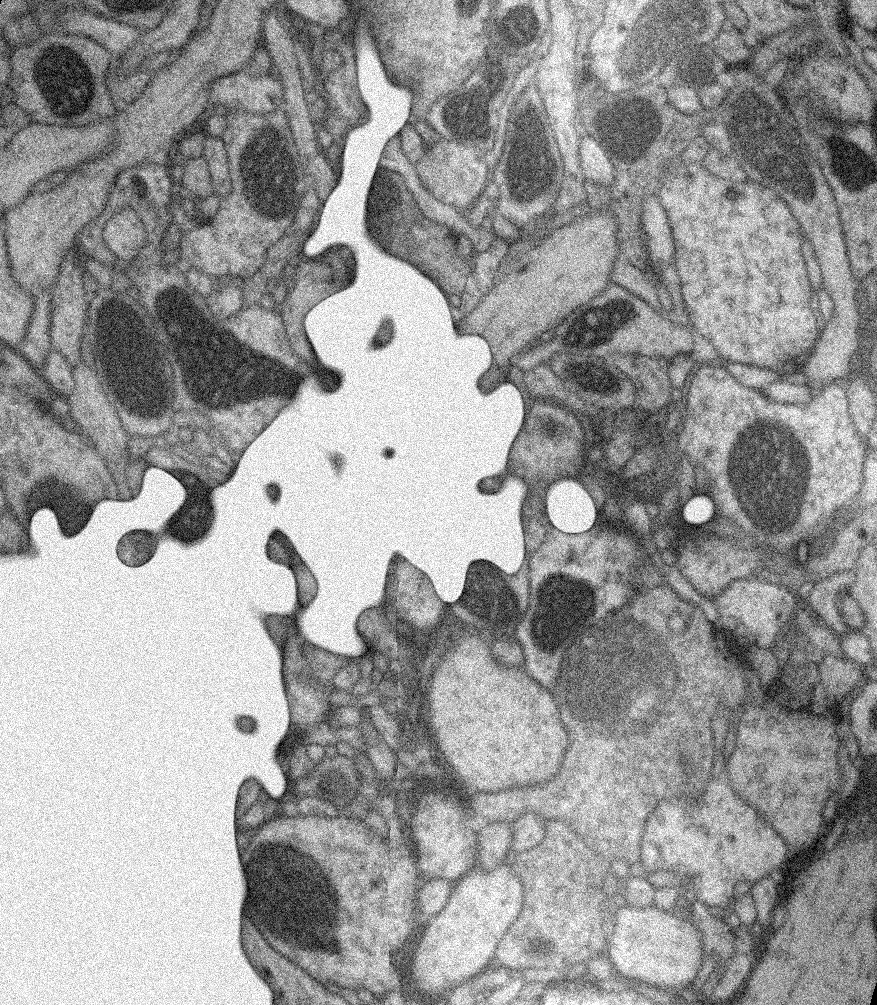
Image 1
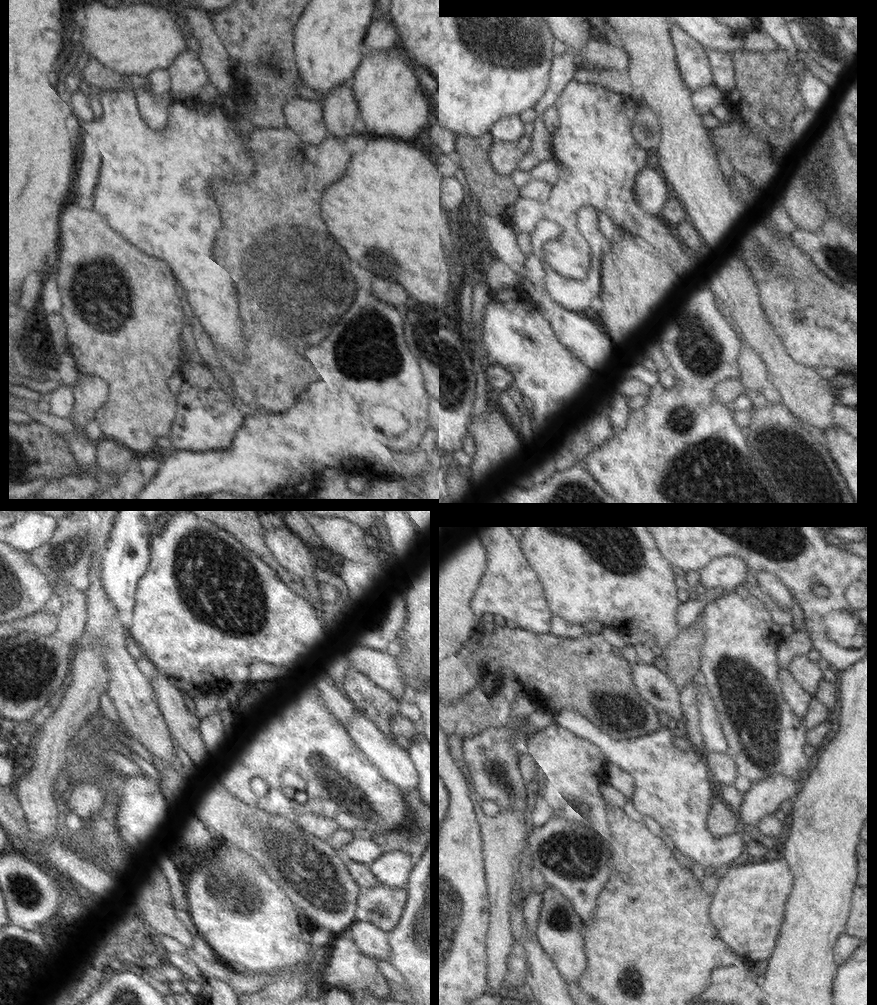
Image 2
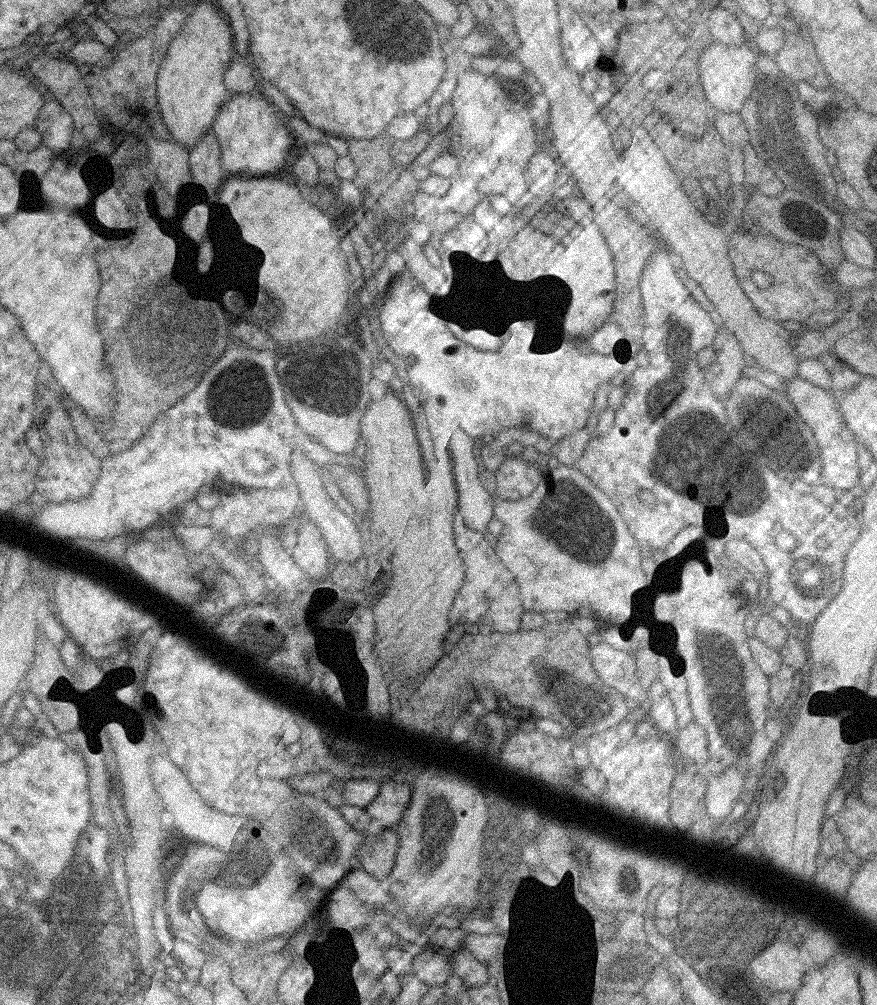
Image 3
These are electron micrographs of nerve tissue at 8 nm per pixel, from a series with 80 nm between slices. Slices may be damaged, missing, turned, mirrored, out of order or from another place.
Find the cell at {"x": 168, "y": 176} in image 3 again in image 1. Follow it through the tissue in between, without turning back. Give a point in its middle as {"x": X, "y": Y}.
{"x": 527, "y": 830}

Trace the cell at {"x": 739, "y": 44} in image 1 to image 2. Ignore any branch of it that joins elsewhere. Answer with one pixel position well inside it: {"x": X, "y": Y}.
{"x": 374, "y": 942}

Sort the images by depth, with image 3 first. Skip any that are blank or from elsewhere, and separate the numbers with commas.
3, 2, 1

